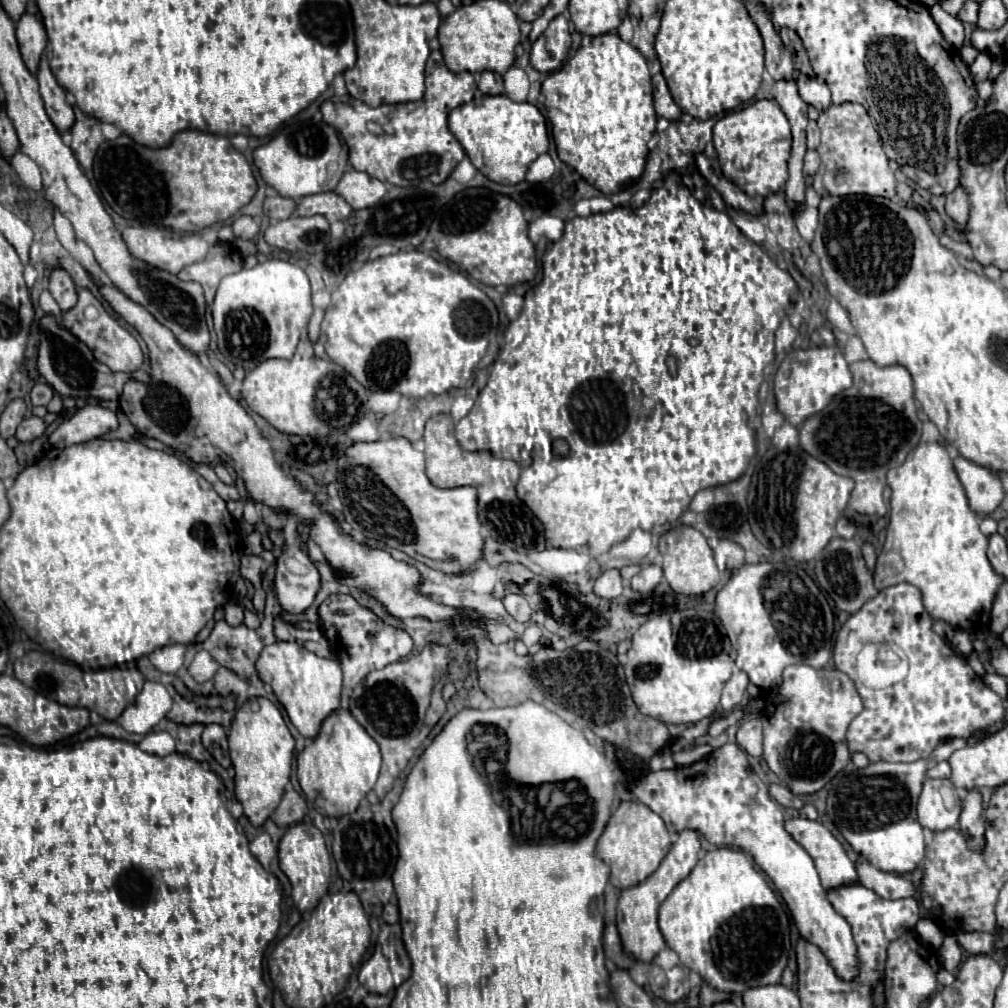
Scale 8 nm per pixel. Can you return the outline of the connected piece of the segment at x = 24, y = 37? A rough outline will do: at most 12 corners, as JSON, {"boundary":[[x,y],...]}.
{"boundary":[[32,14],[16,22],[26,68],[36,74],[48,38]]}

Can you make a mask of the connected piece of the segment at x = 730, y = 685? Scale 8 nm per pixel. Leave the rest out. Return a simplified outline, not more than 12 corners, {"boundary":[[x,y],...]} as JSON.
{"boundary":[[738,670],[726,682],[720,706],[734,710],[746,700],[748,676]]}

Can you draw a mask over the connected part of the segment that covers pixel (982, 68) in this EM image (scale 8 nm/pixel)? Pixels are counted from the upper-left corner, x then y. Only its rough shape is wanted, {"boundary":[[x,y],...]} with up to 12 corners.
{"boundary":[[984,52],[970,66],[970,74],[976,82],[988,78],[992,58]]}

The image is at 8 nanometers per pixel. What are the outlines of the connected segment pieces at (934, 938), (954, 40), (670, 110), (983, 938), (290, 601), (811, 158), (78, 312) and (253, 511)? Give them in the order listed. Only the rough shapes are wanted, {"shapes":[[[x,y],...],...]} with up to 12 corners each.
{"shapes":[[[932,918],[916,924],[918,936],[932,948],[940,948],[944,930]],[[940,4],[930,8],[942,36],[954,48],[964,42],[964,24],[944,12]],[[652,76],[654,108],[660,118],[678,120],[674,104],[664,76]],[[958,934],[968,954],[986,954],[994,946],[992,934]],[[302,540],[276,558],[274,592],[284,612],[300,614],[320,588]],[[818,152],[804,156],[804,174],[814,176],[818,170]],[[86,288],[62,314],[112,372],[136,372],[138,340]],[[251,500],[243,501],[243,519],[251,524],[260,514]]]}

